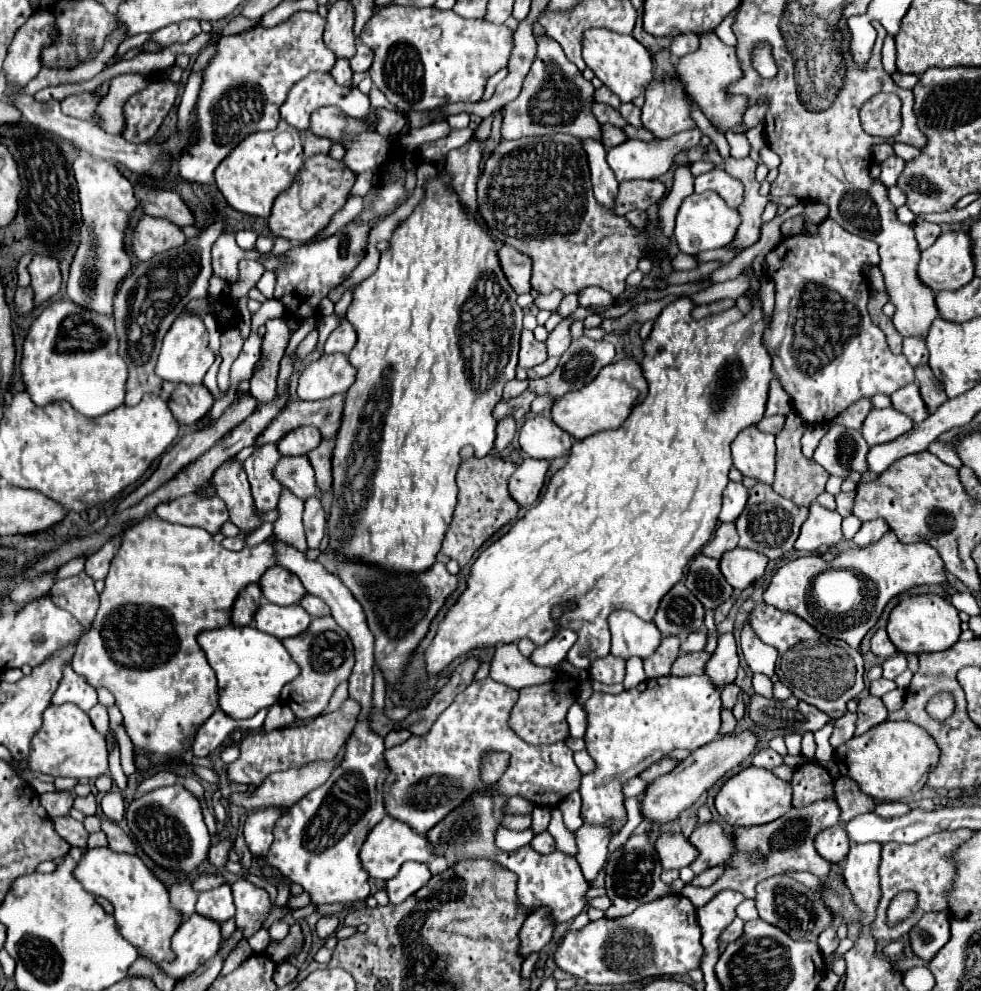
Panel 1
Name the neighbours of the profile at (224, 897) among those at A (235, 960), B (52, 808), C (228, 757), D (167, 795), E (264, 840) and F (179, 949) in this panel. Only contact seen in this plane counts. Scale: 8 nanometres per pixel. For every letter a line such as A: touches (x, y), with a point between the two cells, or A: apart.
A: apart
B: apart
C: apart
D: apart
E: apart
F: touches (209, 917)

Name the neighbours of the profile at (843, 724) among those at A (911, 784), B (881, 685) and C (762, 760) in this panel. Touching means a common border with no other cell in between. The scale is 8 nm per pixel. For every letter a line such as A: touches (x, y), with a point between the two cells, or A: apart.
A: touches (844, 742)
B: apart
C: apart

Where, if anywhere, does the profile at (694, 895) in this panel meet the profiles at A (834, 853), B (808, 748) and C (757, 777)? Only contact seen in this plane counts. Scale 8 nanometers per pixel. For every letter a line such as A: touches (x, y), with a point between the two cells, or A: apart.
A: touches (816, 849)
B: apart
C: touches (762, 824)

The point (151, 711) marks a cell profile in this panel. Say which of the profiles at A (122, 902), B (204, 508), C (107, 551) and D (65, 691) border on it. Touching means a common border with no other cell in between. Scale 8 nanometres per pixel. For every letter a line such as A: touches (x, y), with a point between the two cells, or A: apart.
A: apart
B: touches (184, 524)
C: touches (113, 559)
D: touches (81, 674)

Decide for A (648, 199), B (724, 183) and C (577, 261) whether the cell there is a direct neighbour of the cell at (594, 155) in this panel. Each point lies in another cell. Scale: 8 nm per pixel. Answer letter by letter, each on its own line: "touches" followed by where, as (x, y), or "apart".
A: touches (616, 199)
B: apart
C: touches (591, 181)

